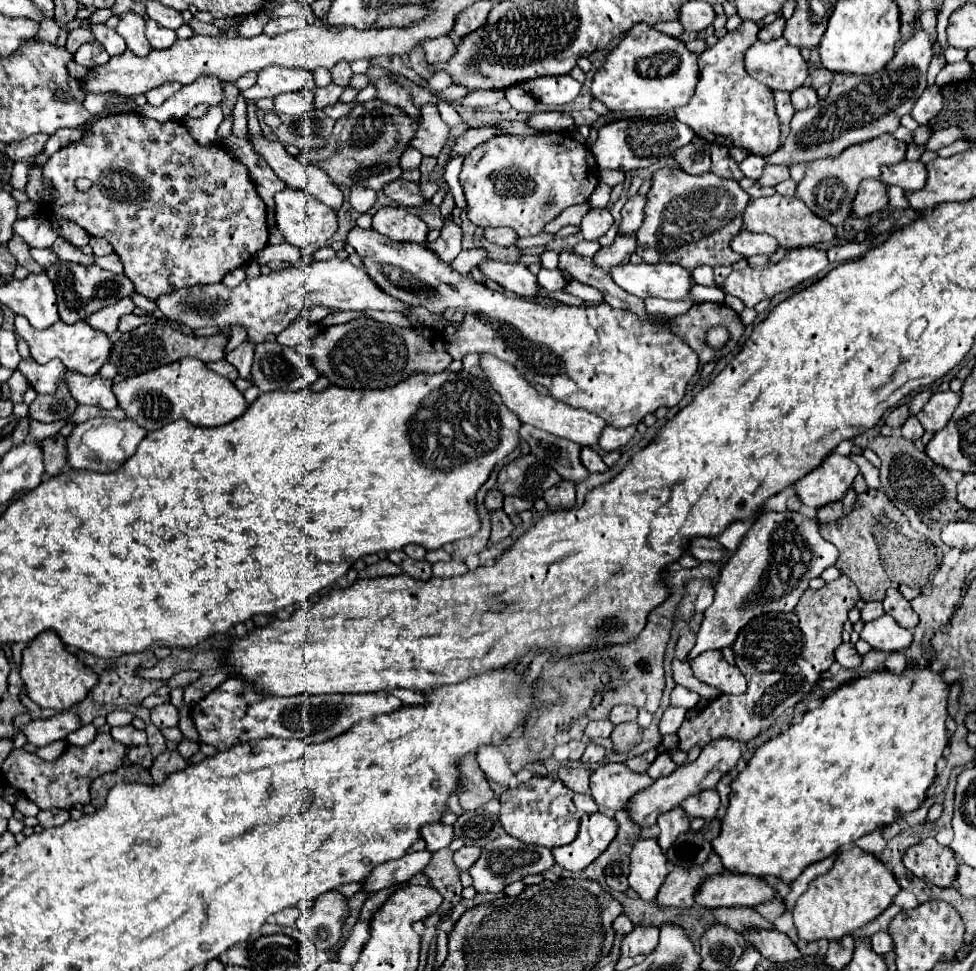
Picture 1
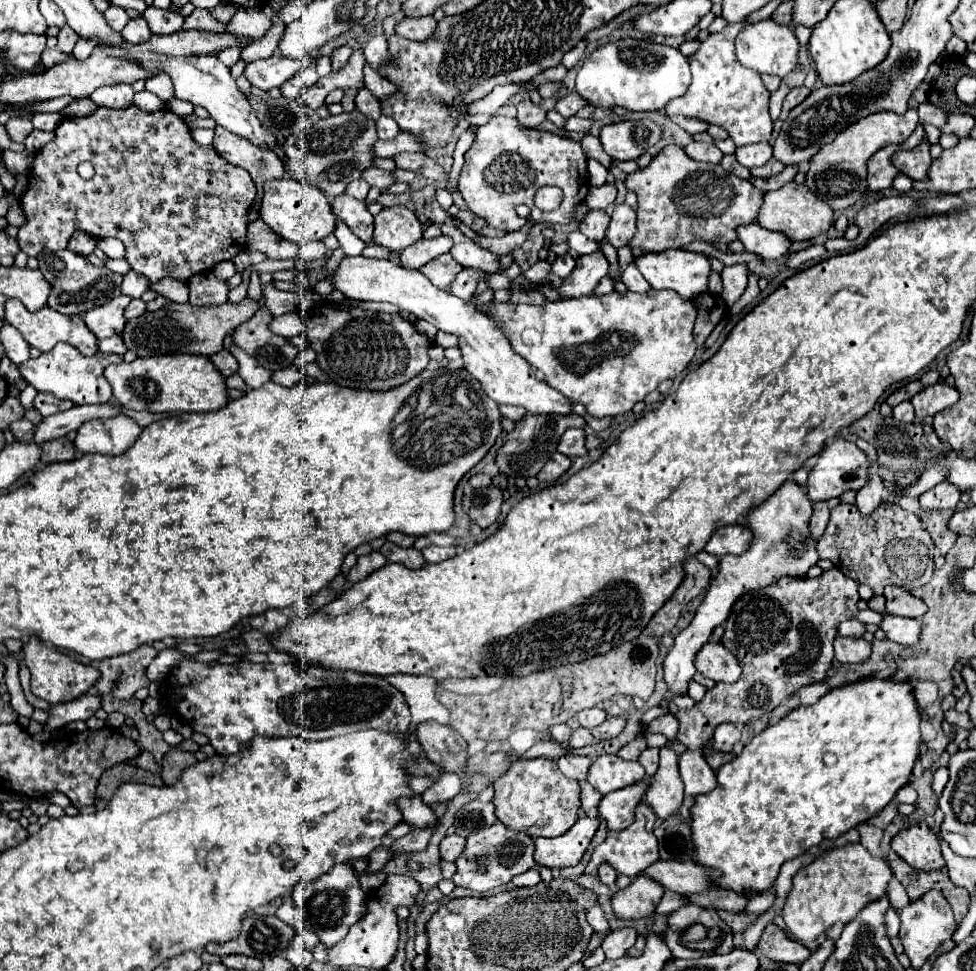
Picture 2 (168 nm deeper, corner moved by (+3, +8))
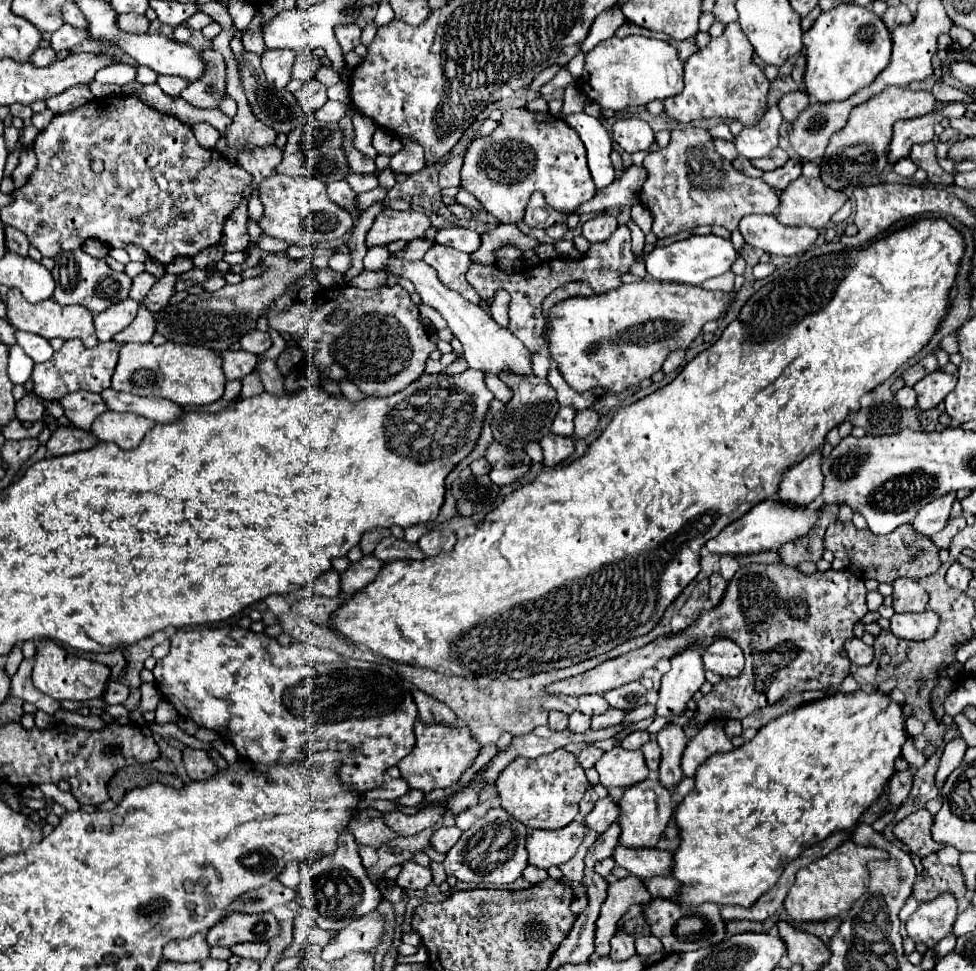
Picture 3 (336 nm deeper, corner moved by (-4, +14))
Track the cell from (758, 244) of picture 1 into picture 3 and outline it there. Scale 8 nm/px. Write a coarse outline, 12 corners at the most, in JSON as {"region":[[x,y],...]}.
{"region":[[746,215],[744,241],[772,255],[798,255],[818,239],[774,215]]}

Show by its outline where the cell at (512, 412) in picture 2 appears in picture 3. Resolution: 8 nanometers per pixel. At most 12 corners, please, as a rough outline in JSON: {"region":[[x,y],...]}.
{"region":[[484,373],[486,387],[498,401],[512,399],[512,389],[492,373]]}

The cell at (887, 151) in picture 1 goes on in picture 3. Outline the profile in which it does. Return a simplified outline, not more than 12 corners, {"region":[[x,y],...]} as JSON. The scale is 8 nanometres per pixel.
{"region":[[888,87],[856,105],[822,157],[832,189],[870,185],[892,125],[934,109],[930,91]]}

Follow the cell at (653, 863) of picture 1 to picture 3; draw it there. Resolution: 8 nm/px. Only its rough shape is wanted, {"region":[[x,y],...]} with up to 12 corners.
{"region":[[658,779],[624,789],[622,835],[632,849],[656,847],[674,811]]}

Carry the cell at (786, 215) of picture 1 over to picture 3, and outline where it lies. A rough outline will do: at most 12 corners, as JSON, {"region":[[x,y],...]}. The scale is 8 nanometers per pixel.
{"region":[[798,177],[780,191],[776,219],[824,229],[848,201],[822,179]]}

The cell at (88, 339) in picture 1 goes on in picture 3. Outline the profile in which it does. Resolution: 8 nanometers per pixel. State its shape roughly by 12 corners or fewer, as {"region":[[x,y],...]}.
{"region":[[8,291],[6,317],[46,339],[98,343],[92,313]]}

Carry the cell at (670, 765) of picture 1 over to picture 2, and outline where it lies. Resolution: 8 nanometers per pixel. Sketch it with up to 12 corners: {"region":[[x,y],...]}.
{"region":[[645,749],[639,763],[653,777],[659,767],[659,749]]}

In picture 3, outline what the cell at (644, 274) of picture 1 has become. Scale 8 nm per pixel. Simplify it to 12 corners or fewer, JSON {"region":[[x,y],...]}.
{"region":[[718,235],[656,247],[646,269],[660,281],[700,285],[738,253]]}

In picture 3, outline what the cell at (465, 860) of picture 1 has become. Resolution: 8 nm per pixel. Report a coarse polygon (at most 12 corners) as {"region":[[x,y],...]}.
{"region":[[440,827],[432,833],[430,845],[448,853],[460,839],[458,827]]}

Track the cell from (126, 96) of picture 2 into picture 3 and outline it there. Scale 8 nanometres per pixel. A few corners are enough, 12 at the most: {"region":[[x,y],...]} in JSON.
{"region":[[120,63],[102,67],[98,83],[126,85],[136,79],[136,69]]}

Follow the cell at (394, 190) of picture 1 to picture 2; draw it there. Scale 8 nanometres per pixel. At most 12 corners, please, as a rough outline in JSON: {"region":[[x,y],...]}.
{"region":[[369,167],[363,173],[371,187],[387,189],[397,183],[391,171]]}

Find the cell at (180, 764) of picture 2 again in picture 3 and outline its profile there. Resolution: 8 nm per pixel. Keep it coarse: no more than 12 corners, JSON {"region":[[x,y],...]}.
{"region":[[184,749],[184,765],[194,781],[218,773],[204,749]]}

